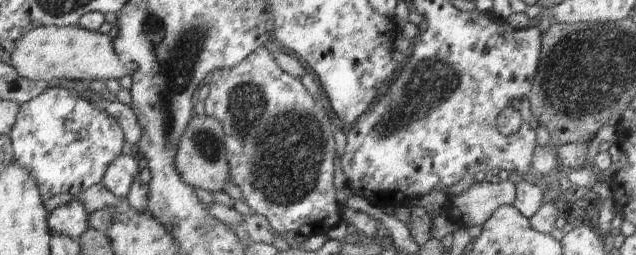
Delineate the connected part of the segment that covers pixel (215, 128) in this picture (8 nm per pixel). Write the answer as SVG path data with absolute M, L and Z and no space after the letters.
M193 114L179 139L174 165L188 185L209 192L223 192L223 185L229 182L230 176L221 123L205 114Z

